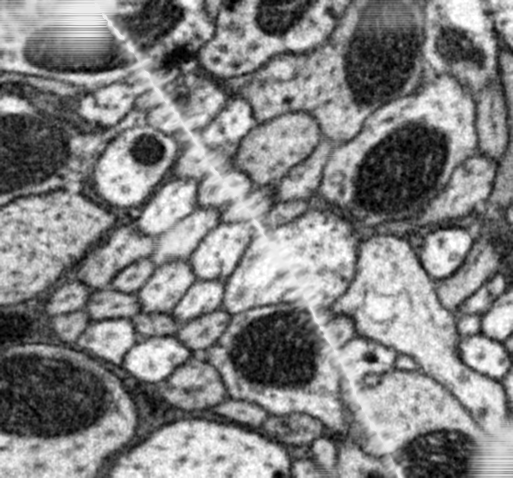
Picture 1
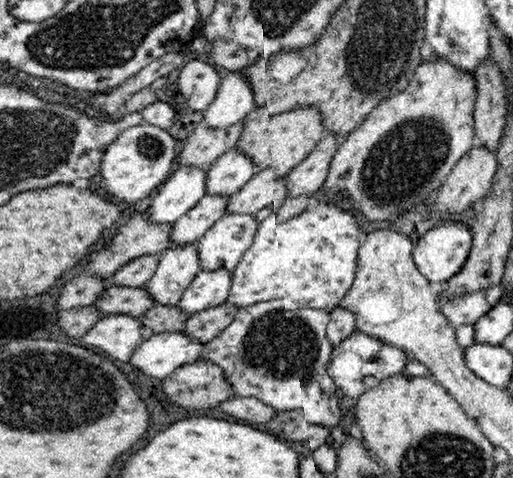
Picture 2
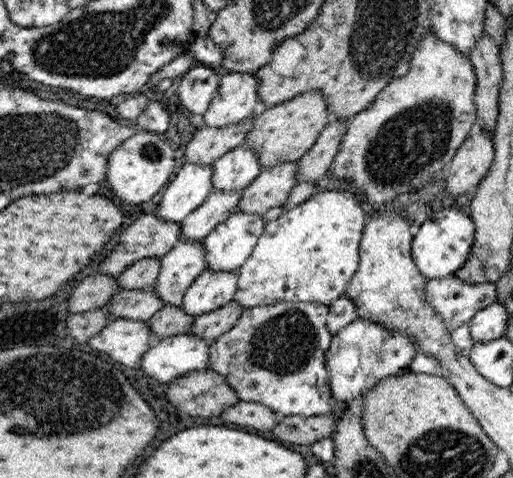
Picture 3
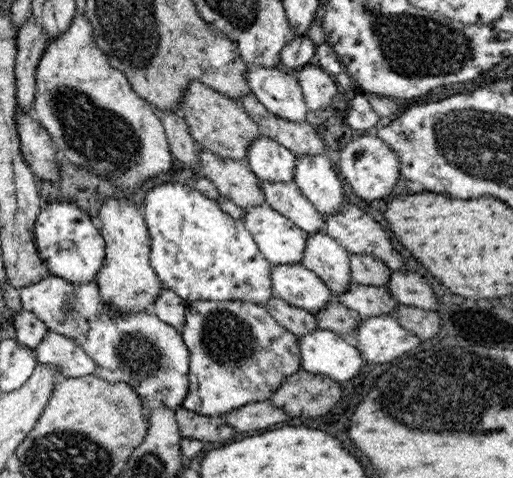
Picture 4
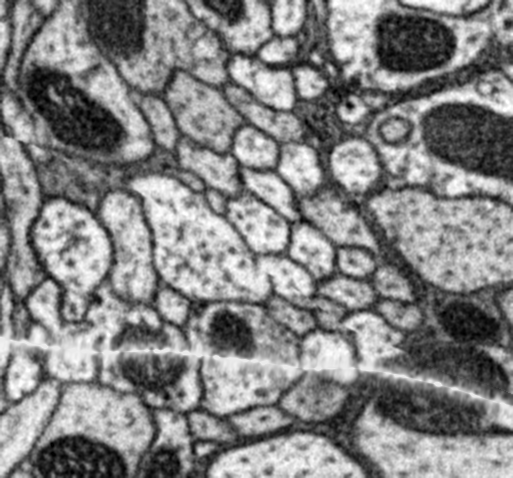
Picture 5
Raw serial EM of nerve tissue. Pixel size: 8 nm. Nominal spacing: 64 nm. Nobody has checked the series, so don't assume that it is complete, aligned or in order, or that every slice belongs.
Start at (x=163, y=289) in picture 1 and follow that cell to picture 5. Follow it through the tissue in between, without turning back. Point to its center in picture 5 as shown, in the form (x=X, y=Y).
(x=308, y=246)

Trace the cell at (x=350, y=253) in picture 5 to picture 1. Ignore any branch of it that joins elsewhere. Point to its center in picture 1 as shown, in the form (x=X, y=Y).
(x=131, y=279)

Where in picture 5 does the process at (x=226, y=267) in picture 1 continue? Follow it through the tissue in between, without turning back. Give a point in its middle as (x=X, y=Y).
(x=266, y=233)

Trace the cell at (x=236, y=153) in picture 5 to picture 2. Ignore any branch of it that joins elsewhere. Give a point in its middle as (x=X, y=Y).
(x=233, y=171)

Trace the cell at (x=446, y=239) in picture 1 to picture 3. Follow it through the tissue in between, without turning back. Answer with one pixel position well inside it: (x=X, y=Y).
(x=443, y=244)

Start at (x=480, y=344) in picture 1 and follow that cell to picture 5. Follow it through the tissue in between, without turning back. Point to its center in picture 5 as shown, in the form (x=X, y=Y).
(x=24, y=373)

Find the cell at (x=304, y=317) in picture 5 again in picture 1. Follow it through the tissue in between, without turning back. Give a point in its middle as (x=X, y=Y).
(x=199, y=333)

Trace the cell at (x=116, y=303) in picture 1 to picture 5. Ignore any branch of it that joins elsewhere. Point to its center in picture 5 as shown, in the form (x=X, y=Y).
(x=355, y=295)

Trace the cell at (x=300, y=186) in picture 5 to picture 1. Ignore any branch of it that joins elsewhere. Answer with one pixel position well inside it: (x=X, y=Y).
(x=177, y=200)

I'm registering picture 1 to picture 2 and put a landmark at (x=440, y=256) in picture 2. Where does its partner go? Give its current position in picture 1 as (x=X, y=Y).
(x=441, y=254)

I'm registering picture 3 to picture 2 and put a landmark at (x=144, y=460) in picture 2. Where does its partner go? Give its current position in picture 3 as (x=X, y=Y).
(x=145, y=466)

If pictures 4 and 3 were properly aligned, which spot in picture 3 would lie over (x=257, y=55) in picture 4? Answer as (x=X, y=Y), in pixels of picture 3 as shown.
(x=255, y=55)

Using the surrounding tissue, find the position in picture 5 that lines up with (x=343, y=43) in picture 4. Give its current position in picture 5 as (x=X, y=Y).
(x=332, y=39)

